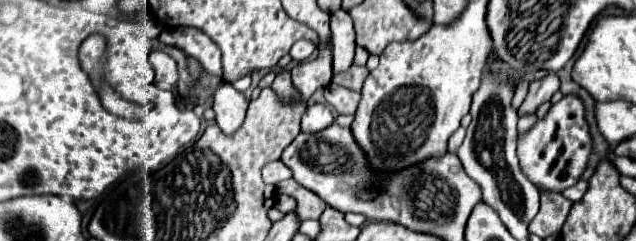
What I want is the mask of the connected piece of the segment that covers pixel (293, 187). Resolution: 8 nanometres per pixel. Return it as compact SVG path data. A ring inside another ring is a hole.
M288 179L288 181L282 181L276 185L276 191L278 193L286 193L286 195L292 195L296 201L298 201L298 207L296 207L296 215L300 221L306 221L306 219L318 219L326 207L326 203L312 191L308 191L306 187L298 185L294 179Z

